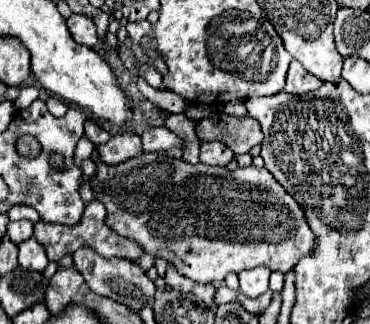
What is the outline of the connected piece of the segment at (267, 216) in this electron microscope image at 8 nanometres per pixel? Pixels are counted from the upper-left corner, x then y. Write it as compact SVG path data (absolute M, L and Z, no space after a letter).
M142 152L140 156L118 166L98 164L94 190L96 200L100 200L108 210L106 224L114 232L136 240L144 252L174 262L180 274L196 282L216 284L222 282L230 272L256 266L266 266L286 274L304 254L310 252L314 244L314 234L306 224L302 206L290 198L290 194L266 168L248 166L230 172L220 166L194 166L184 160L170 158L166 152Z

